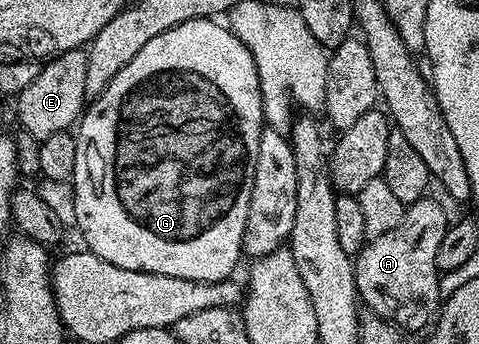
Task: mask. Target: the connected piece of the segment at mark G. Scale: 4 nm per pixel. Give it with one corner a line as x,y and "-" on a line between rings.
214,18
205,20
189,20
175,28
162,32
85,109
80,123
76,128
76,166
72,183
74,201
76,202
76,228
82,231
86,239
85,247
95,252
100,258
120,266
124,270
164,274
172,278
199,280
200,282
216,282
228,280
235,275
234,267
238,259
243,259
242,235
248,218
248,206
252,194
252,182
256,170
256,158
260,150
260,134
264,127
262,114
262,91
260,78
254,56
244,42
231,32
225,23

